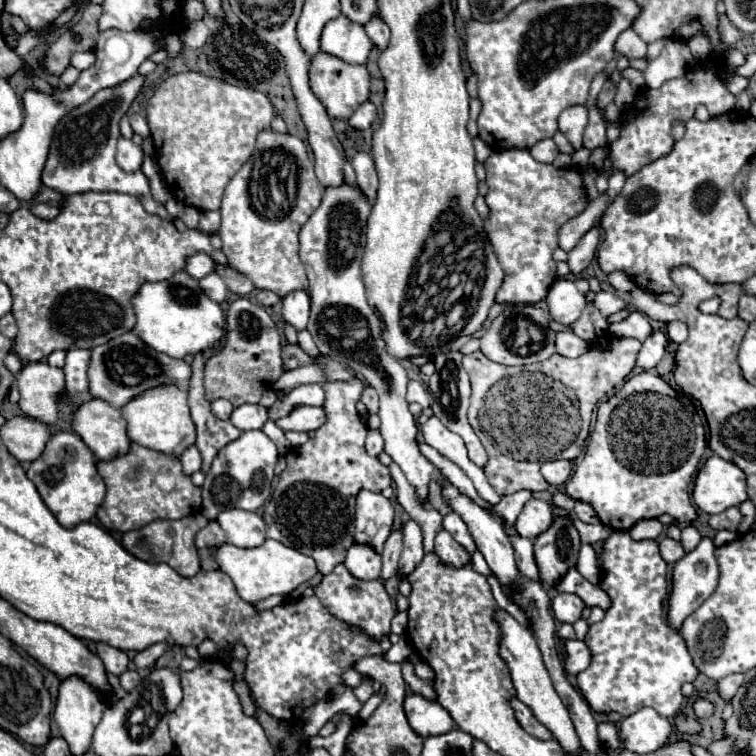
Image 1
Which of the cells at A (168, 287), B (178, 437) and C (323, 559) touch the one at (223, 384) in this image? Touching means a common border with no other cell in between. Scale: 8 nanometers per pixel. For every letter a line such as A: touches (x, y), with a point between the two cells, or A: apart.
A: touches (225, 323)
B: apart
C: touches (277, 379)

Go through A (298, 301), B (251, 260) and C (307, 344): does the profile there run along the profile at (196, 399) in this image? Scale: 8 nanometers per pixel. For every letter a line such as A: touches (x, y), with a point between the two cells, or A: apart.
A: apart
B: apart
C: apart

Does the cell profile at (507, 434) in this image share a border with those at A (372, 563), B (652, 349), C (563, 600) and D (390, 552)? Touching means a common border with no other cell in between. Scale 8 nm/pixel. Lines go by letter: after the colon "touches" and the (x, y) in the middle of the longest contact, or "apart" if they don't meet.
A: apart
B: touches (638, 353)
C: apart
D: apart

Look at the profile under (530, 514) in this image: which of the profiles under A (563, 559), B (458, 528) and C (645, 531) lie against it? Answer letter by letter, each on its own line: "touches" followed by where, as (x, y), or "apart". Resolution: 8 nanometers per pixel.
A: touches (546, 530)
B: apart
C: apart

